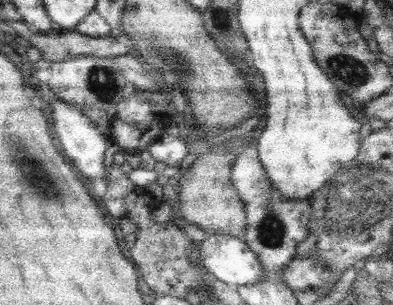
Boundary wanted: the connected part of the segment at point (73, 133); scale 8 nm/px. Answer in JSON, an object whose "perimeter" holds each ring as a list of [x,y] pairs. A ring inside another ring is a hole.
{"perimeter":[[[55,96],[51,98],[52,110],[50,126],[54,136],[54,142],[61,154],[71,163],[77,174],[84,181],[103,180],[107,182],[107,169],[103,165],[105,151],[105,138],[96,129],[94,122],[80,113],[80,108],[60,102]]]}

